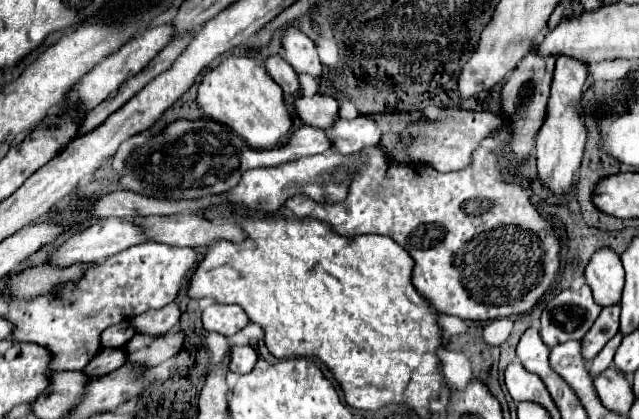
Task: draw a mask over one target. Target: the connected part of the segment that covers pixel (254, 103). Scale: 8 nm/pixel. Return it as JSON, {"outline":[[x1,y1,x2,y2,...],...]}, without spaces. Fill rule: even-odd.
{"outline":[[228,56,218,66,210,68,198,86,198,102,210,118,230,126,252,148,264,150,268,146,280,146,286,142,292,128,282,88,270,78,262,64,248,56]]}

